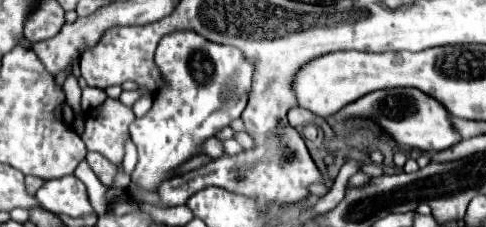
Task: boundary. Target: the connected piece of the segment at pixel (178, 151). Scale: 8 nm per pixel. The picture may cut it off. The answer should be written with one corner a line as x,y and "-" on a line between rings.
174,31
170,35
164,35
156,49
156,65
162,73
164,85
156,91
152,109
144,117
136,119
130,129
132,143
138,147
138,165
132,173
132,181
142,189
150,191
156,191
156,187
166,179
166,171
194,157
198,147
208,137
212,137
218,129
230,125
230,121
242,115
254,77
254,65
242,55
240,49
208,41
194,31

